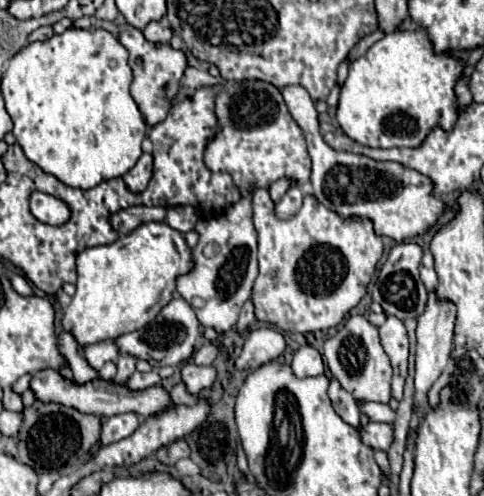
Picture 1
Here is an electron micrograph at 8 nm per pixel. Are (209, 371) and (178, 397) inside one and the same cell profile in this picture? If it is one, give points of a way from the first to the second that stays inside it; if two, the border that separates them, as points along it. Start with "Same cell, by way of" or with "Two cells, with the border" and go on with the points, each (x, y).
Two cells, with the border (180, 380), (187, 386), (189, 393), (199, 396)

